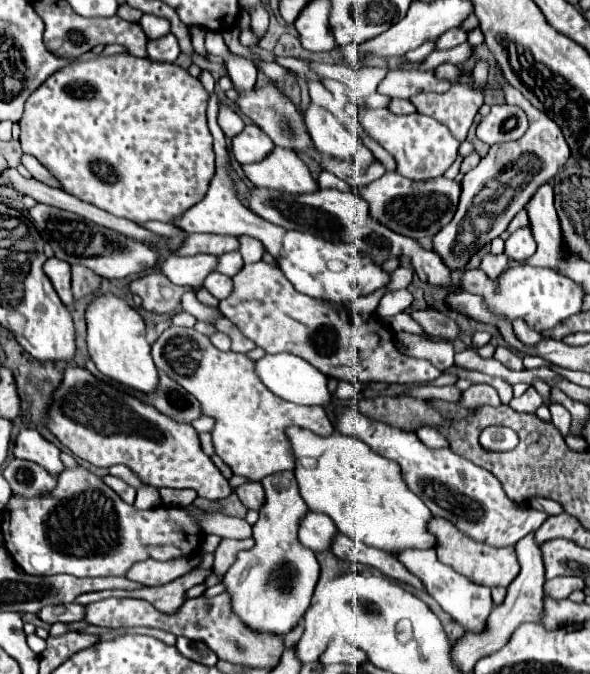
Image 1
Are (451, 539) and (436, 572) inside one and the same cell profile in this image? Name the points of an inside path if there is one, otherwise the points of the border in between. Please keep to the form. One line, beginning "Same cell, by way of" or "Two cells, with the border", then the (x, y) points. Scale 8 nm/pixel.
Two cells, with the border (434, 548), (438, 559), (444, 565), (452, 567), (456, 573), (464, 575), (464, 577), (478, 585), (485, 585), (491, 588)

